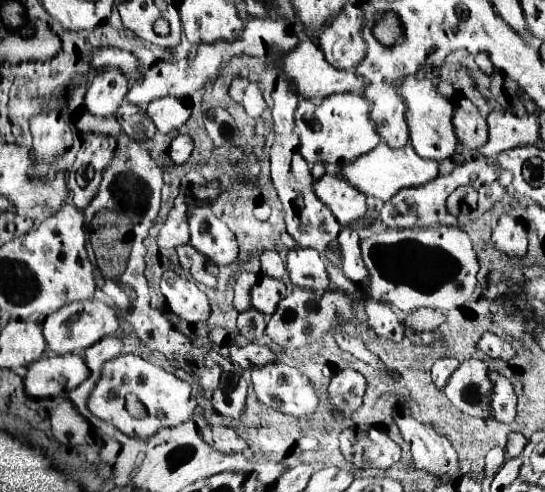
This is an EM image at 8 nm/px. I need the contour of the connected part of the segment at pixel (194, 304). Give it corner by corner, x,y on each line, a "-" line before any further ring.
163,272
161,292
165,296
167,306
179,318
183,318
191,324
207,320
209,302
207,302
207,296
197,288
195,282
187,282
177,276
169,276
169,272

